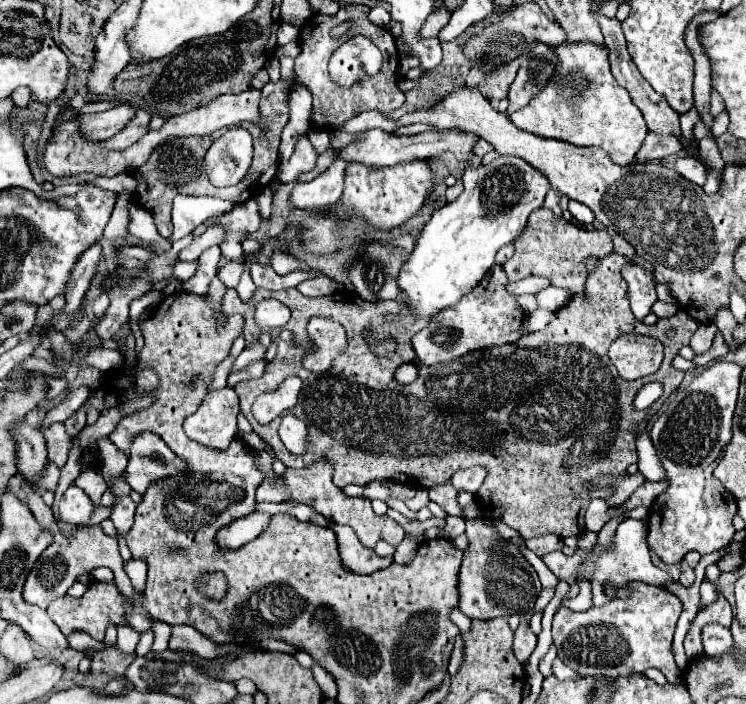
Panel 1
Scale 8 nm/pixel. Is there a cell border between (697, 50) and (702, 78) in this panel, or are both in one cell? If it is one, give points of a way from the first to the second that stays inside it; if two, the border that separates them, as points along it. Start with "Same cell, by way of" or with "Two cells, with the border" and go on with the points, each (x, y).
Same cell, by way of (701, 64)

